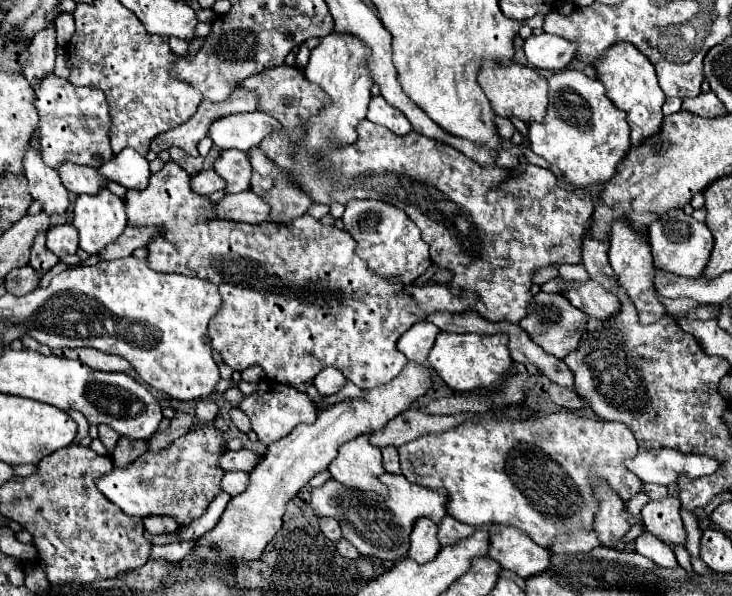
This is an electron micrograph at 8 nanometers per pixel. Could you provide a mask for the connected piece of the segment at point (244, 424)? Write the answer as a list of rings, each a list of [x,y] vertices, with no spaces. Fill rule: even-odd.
[[[232,408],[230,411],[230,417],[234,425],[243,433],[248,433],[251,428],[249,418],[239,410],[239,408]]]

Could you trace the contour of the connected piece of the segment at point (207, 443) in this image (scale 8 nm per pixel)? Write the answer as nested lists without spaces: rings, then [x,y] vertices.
[[[205,424],[195,430],[189,430],[185,436],[171,442],[165,450],[161,450],[157,454],[145,452],[133,464],[129,464],[125,470],[115,468],[111,474],[101,476],[97,480],[97,488],[107,496],[107,500],[111,500],[115,506],[119,506],[127,516],[137,516],[137,518],[171,516],[177,520],[177,524],[187,526],[195,518],[203,516],[209,502],[221,492],[221,478],[223,478],[225,470],[221,470],[221,466],[219,466],[219,456],[223,452],[225,452],[225,440],[223,440],[221,432],[213,424]]]

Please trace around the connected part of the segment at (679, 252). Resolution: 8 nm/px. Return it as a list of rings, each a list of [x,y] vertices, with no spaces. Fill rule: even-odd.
[[[677,208],[669,210],[665,216],[661,216],[655,224],[649,226],[649,244],[653,250],[653,264],[657,270],[687,278],[699,278],[709,262],[713,250],[713,236],[703,222],[697,222],[693,216]]]

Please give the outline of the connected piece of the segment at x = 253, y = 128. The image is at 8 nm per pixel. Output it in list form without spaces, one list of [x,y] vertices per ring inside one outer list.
[[[255,110],[249,114],[229,114],[219,118],[209,128],[209,138],[221,150],[237,148],[247,152],[249,148],[259,146],[259,142],[277,128],[281,128],[281,124],[273,116]]]

